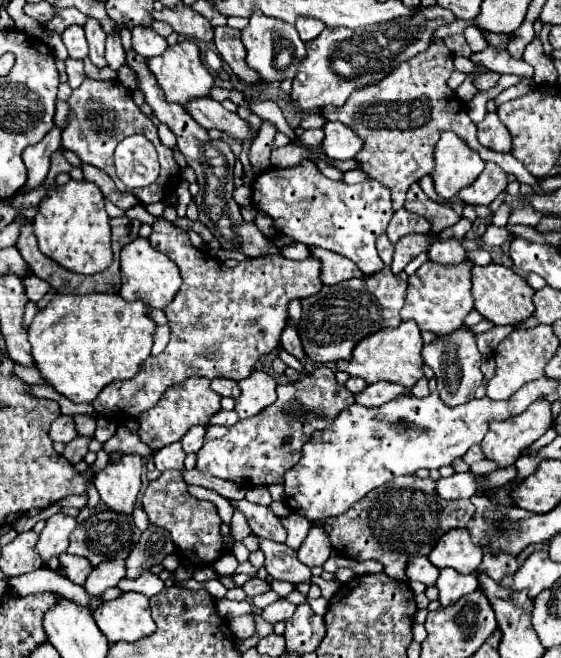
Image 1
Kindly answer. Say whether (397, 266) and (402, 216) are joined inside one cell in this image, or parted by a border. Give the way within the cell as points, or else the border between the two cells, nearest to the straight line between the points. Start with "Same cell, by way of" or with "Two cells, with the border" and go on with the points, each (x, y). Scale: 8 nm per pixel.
Two cells, with the border (395, 245), (399, 240), (401, 240), (401, 238), (403, 238), (403, 236), (407, 236), (407, 234), (428, 234)

